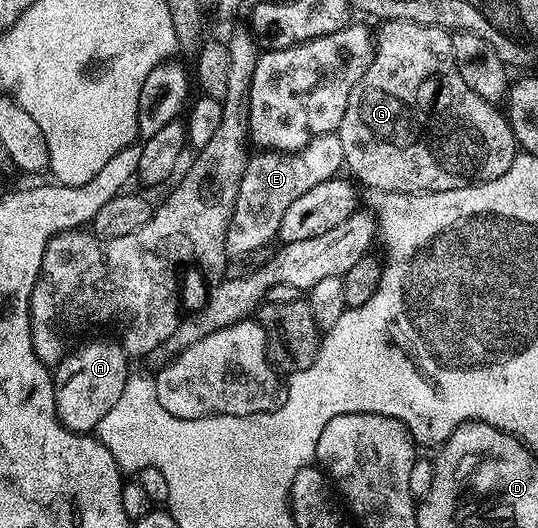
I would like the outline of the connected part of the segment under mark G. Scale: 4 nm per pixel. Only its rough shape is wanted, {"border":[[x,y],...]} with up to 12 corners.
{"border":[[383,22],[337,134],[363,188],[500,177],[510,120],[444,27]]}

